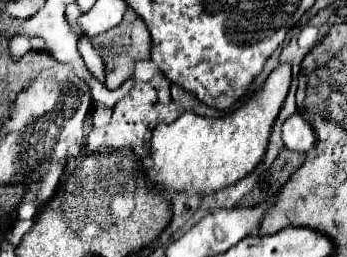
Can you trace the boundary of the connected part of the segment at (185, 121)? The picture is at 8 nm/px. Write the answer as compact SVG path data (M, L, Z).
M280 64L266 78L262 90L242 108L224 118L202 118L182 112L170 124L158 124L150 140L148 178L166 190L186 194L212 194L248 176L264 158L272 124L290 88L290 64Z

